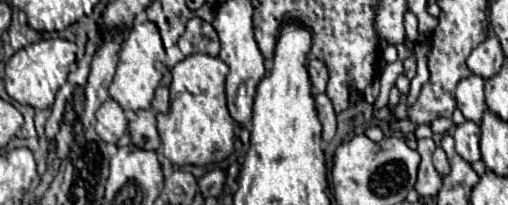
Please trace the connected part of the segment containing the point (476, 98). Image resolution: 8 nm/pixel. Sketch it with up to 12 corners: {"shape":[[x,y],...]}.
{"shape":[[460,79],[456,103],[468,121],[486,111],[484,79]]}

